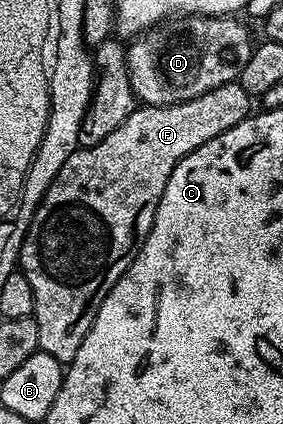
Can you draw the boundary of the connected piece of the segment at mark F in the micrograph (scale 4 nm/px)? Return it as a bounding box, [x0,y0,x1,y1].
[17,80,253,364]

